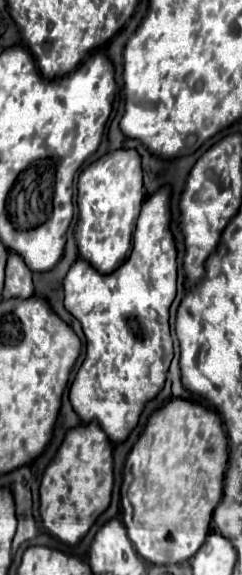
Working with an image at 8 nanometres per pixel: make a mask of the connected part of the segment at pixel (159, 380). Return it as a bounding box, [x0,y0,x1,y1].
[63,188,177,442]

